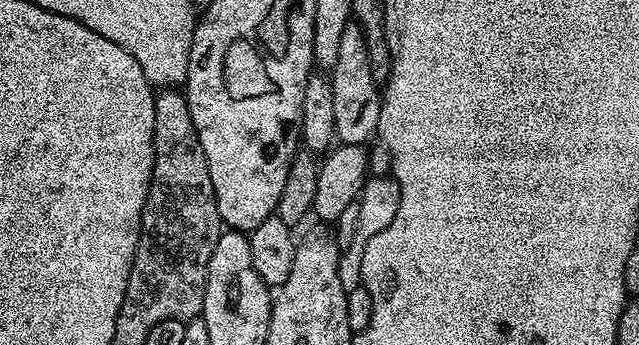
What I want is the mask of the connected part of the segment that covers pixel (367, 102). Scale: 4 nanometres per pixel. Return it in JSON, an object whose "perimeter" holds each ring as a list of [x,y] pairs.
{"perimeter":[[[349,24],[342,32],[338,60],[330,71],[330,83],[334,98],[335,137],[345,146],[364,146],[367,138],[377,133],[382,90],[374,80],[374,72],[370,72],[364,34],[355,24]]]}

